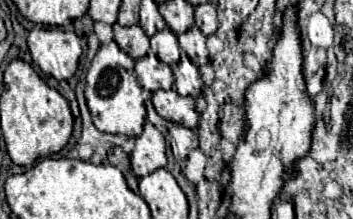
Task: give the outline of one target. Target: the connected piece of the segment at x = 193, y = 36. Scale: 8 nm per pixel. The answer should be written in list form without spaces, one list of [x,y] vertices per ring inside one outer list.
[[[192,26],[184,34],[178,34],[178,42],[182,50],[188,54],[188,58],[194,64],[206,64],[208,62],[208,48],[206,48],[206,36],[198,26]]]

